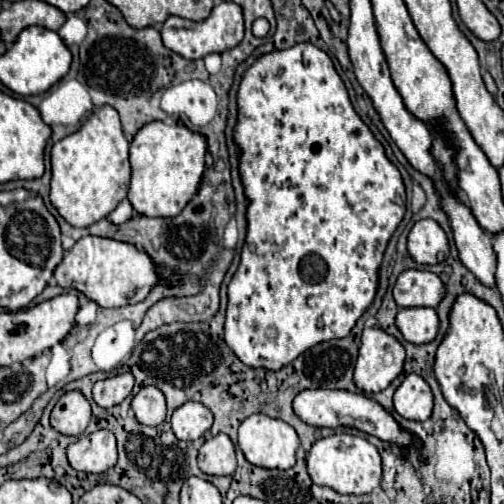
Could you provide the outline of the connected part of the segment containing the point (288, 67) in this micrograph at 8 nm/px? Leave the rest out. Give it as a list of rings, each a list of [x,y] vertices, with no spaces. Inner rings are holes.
[[[302,43],[302,45],[294,45],[290,49],[284,49],[284,51],[270,51],[262,57],[258,57],[242,75],[240,79],[240,85],[238,85],[238,93],[236,93],[236,101],[238,101],[238,121],[236,121],[236,127],[234,127],[234,143],[238,147],[238,155],[240,155],[240,165],[238,165],[238,173],[240,173],[240,181],[244,185],[244,195],[248,199],[248,207],[246,207],[246,241],[244,241],[244,247],[242,247],[242,255],[240,255],[240,265],[228,285],[228,309],[226,309],[226,325],[224,325],[224,333],[226,333],[226,345],[234,351],[234,355],[244,363],[244,365],[250,365],[250,367],[264,367],[264,369],[270,369],[270,371],[278,371],[282,369],[284,365],[292,363],[300,353],[304,353],[308,347],[320,343],[320,341],[330,341],[330,339],[340,339],[340,337],[346,337],[350,333],[350,329],[354,327],[354,323],[358,321],[358,317],[370,307],[372,299],[374,299],[374,293],[376,293],[376,287],[378,287],[378,265],[382,261],[382,255],[384,255],[384,249],[388,245],[388,239],[392,237],[394,229],[398,227],[398,223],[402,221],[404,217],[404,205],[406,205],[406,191],[404,191],[404,183],[402,183],[402,177],[400,177],[400,171],[388,161],[386,153],[384,153],[384,147],[374,139],[372,131],[364,125],[364,121],[358,117],[358,113],[354,111],[352,103],[350,103],[350,97],[348,97],[348,91],[340,79],[340,75],[336,73],[334,69],[334,63],[332,59],[328,57],[326,51],[318,49],[316,45],[312,43]]]

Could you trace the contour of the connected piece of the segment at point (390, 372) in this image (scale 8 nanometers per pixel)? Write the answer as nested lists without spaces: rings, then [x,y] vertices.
[[[378,327],[362,331],[362,343],[354,367],[354,383],[362,393],[384,391],[404,365],[404,347]]]

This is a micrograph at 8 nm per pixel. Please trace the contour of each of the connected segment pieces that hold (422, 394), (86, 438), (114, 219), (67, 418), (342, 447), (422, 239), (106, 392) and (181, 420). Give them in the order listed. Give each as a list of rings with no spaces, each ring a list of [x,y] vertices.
[[[410,373],[394,393],[394,409],[404,419],[428,419],[432,413],[432,391],[428,383],[420,375]]]
[[[104,429],[82,435],[76,443],[68,445],[66,457],[76,471],[102,473],[116,461],[116,437]]]
[[[122,199],[122,201],[116,205],[116,209],[114,209],[106,219],[108,219],[110,223],[114,223],[114,225],[120,225],[120,223],[128,221],[132,215],[134,215],[132,205],[128,203],[128,199]]]
[[[80,391],[64,393],[52,409],[50,423],[64,435],[80,435],[90,423],[90,403]]]
[[[336,433],[330,437],[318,439],[306,455],[308,475],[316,485],[330,487],[338,493],[370,493],[380,485],[382,479],[382,463],[378,449],[362,437]]]
[[[420,219],[408,233],[408,253],[420,265],[436,265],[448,255],[448,239],[434,219]]]
[[[128,371],[128,373],[118,373],[114,377],[96,381],[92,395],[100,407],[108,409],[122,403],[130,395],[132,387],[134,387],[134,375]]]
[[[188,401],[172,415],[172,429],[180,441],[196,441],[212,425],[212,413],[202,403]]]

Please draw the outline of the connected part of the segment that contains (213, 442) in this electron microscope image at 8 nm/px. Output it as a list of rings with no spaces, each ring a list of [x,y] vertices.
[[[228,435],[208,437],[198,451],[198,467],[208,475],[232,475],[236,469],[236,453]]]

